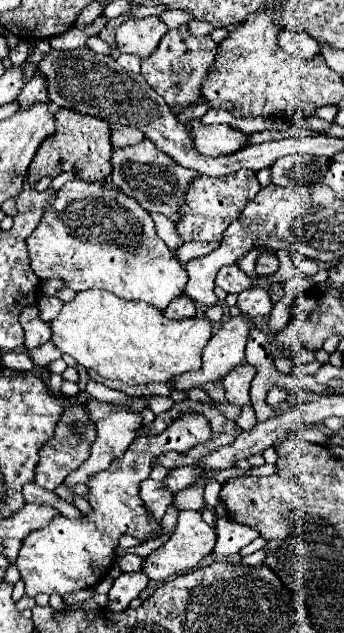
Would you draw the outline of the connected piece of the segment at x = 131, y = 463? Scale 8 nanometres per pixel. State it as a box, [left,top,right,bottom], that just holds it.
[17,414,211,596]

